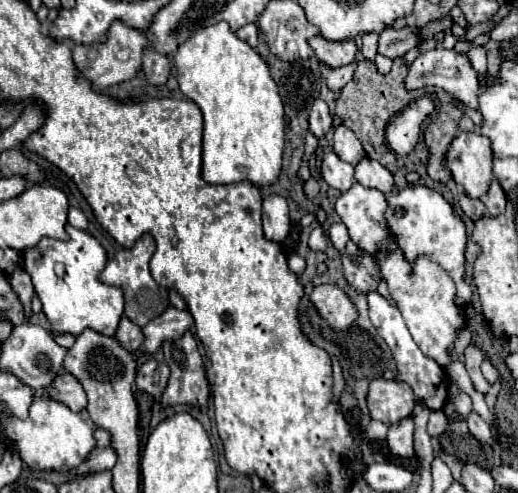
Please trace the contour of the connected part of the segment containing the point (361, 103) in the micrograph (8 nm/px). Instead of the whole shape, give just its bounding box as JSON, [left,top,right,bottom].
[336,58,462,172]

